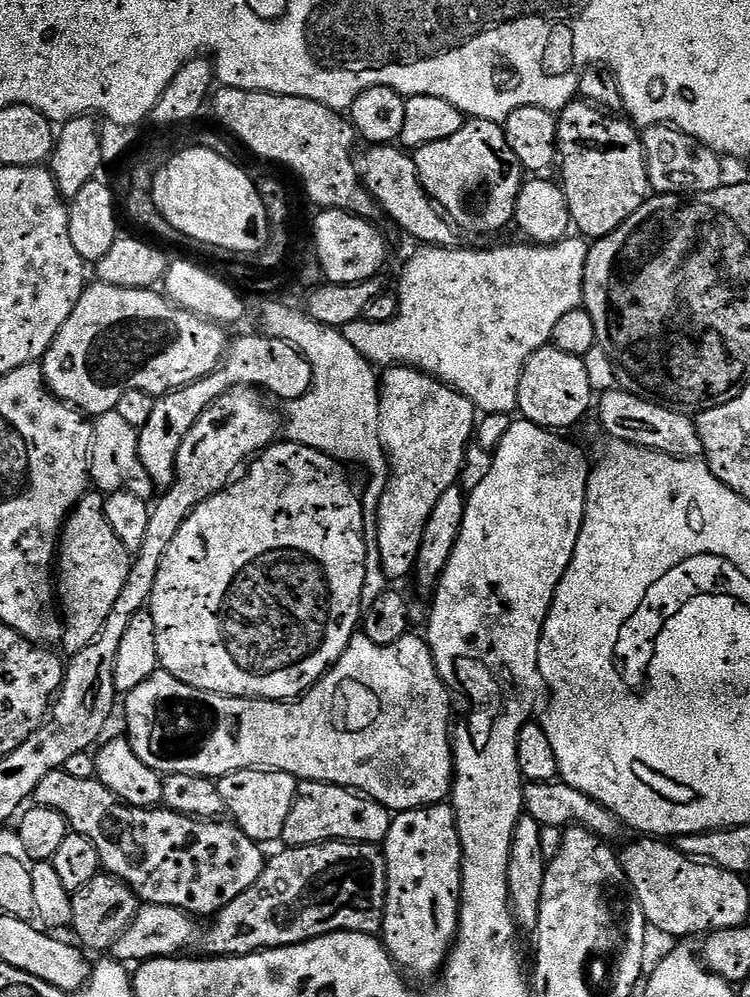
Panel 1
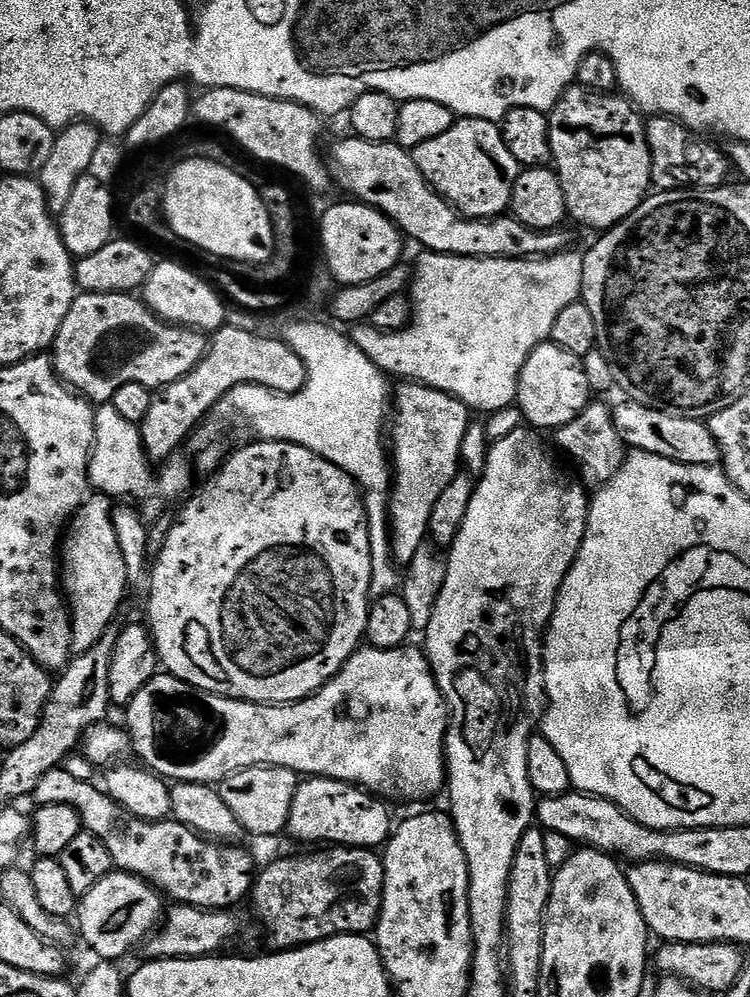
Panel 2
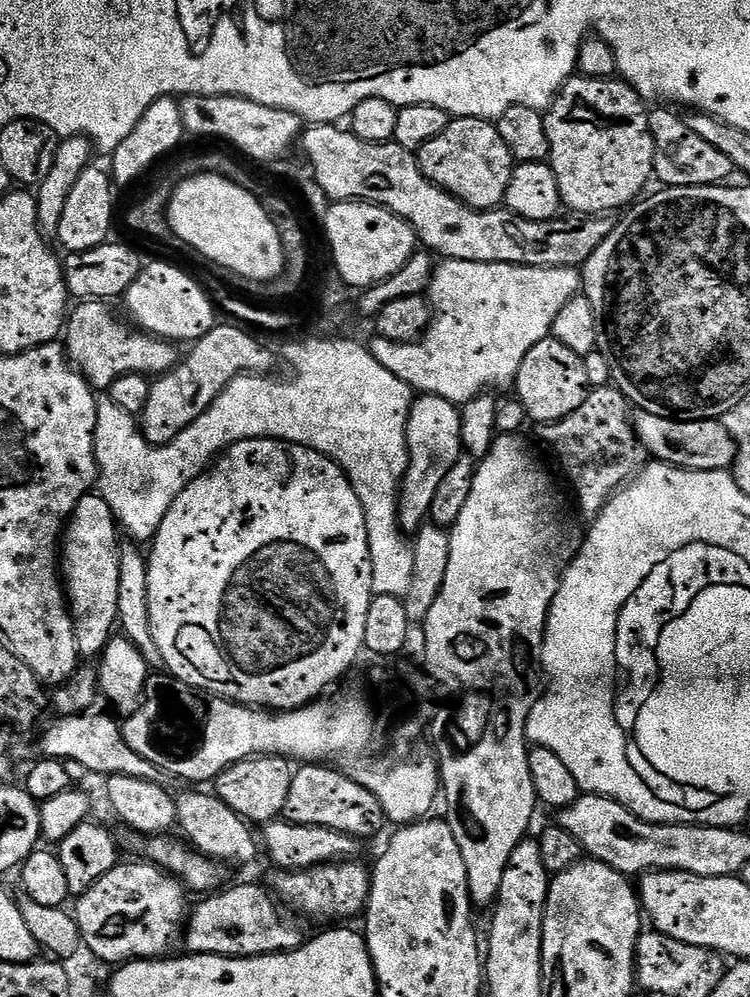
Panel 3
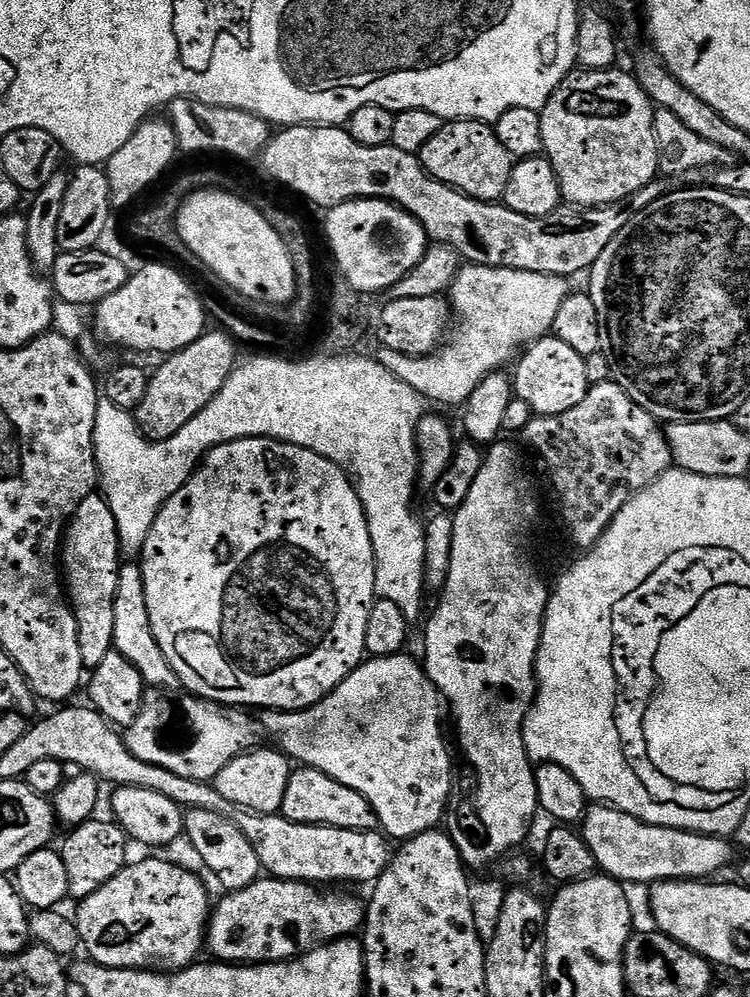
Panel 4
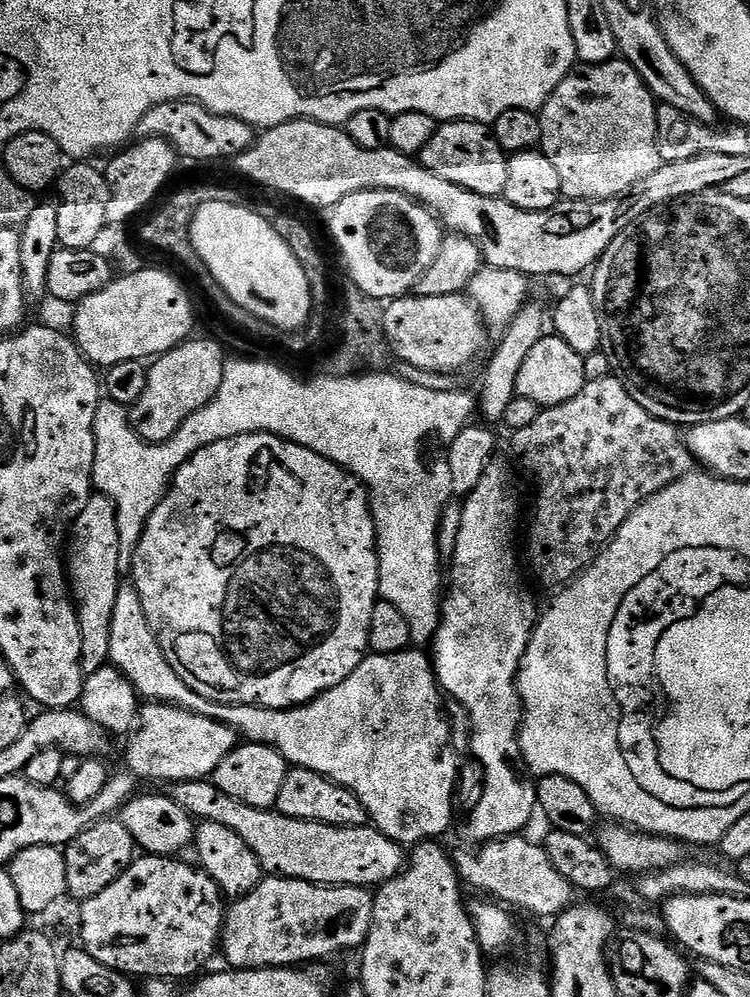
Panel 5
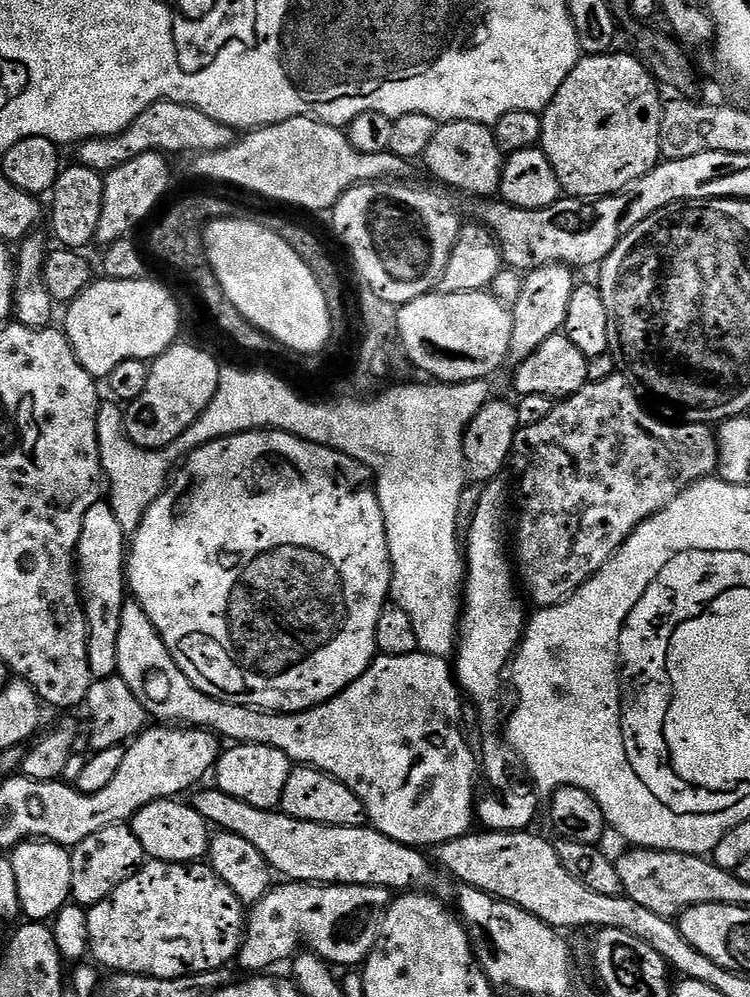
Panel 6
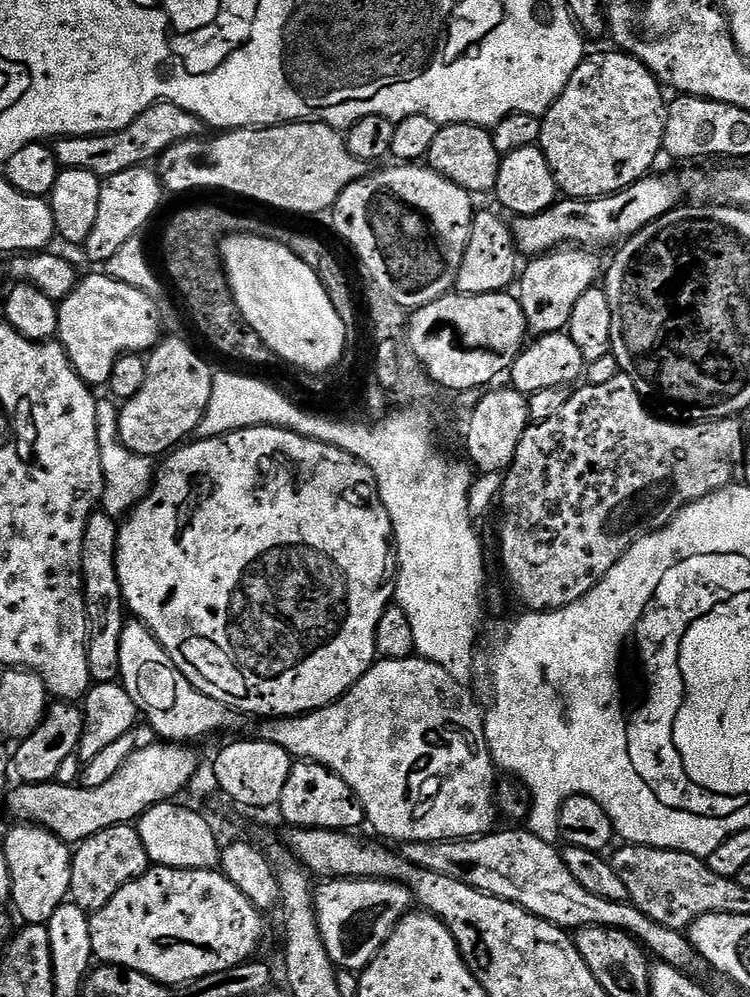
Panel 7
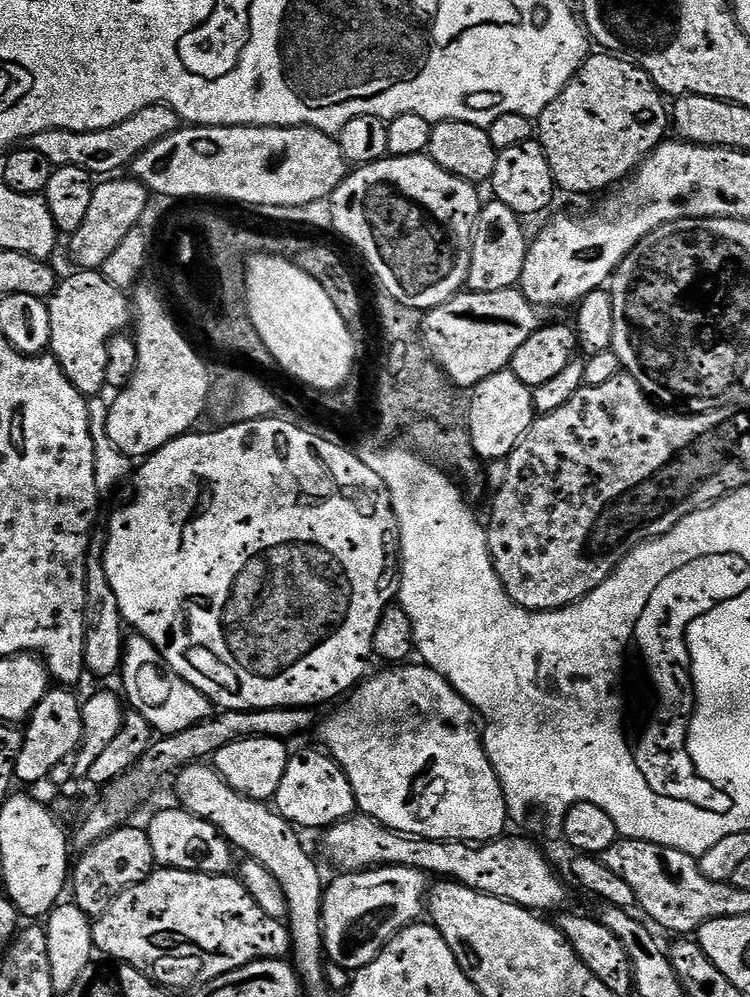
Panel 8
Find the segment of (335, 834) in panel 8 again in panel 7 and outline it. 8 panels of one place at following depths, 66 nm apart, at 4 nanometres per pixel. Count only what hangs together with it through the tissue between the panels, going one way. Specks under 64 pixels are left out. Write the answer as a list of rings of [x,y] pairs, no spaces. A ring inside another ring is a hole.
[[[520,828],[513,832],[493,830],[482,836],[471,836],[468,840],[414,840],[403,845],[402,855],[419,868],[458,878],[458,882],[466,882],[466,886],[474,890],[509,900],[511,904],[565,930],[593,926],[619,928],[636,937],[659,962],[683,970],[705,967],[704,959],[684,932],[662,926],[654,922],[654,918],[646,918],[646,914],[630,902],[619,904],[598,898],[598,894],[590,894],[590,890],[584,889],[572,877],[570,870],[566,870],[566,862],[562,862],[560,857],[561,849],[556,844],[542,842],[542,838],[533,832]]]

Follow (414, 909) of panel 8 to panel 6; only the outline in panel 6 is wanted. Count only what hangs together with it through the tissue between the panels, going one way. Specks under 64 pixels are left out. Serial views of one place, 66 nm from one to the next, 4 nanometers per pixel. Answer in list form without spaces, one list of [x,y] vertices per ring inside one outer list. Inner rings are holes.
[[[284,882],[281,888],[273,887],[258,903],[251,905],[246,916],[244,943],[240,946],[238,964],[248,971],[245,973],[264,974],[283,960],[291,961],[305,948],[332,966],[363,965],[376,945],[389,903],[387,888],[365,884]]]

